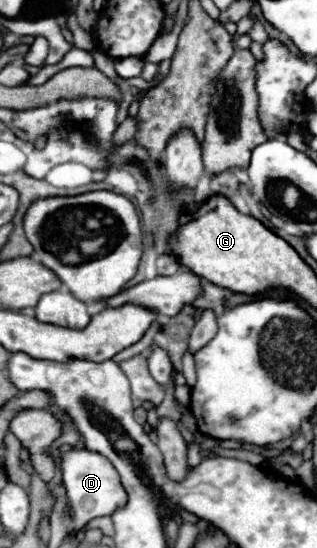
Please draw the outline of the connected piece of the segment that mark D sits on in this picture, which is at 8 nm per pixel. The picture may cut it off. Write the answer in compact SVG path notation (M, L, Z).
M60 445L58 453L66 493L70 505L74 507L74 529L82 529L88 521L96 517L112 515L120 505L124 505L128 495L124 493L124 489L120 489L120 477L104 455L90 449L78 449L74 445Z

